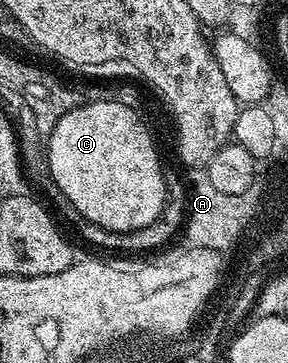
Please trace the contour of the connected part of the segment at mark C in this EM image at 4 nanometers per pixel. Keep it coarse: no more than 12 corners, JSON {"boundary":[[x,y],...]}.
{"boundary":[[133,107],[58,120],[47,164],[64,202],[125,234],[154,224],[162,158]]}

